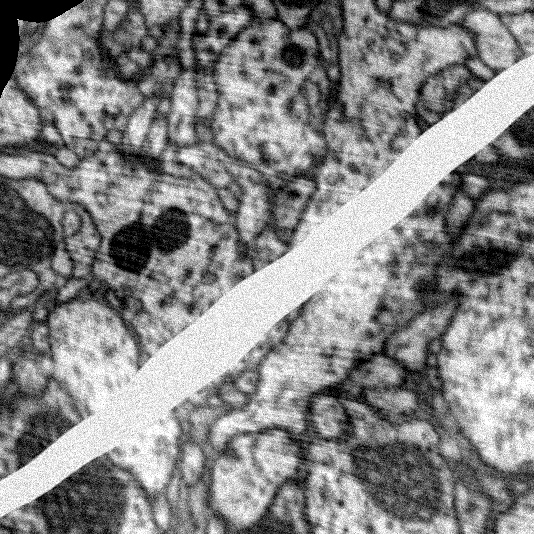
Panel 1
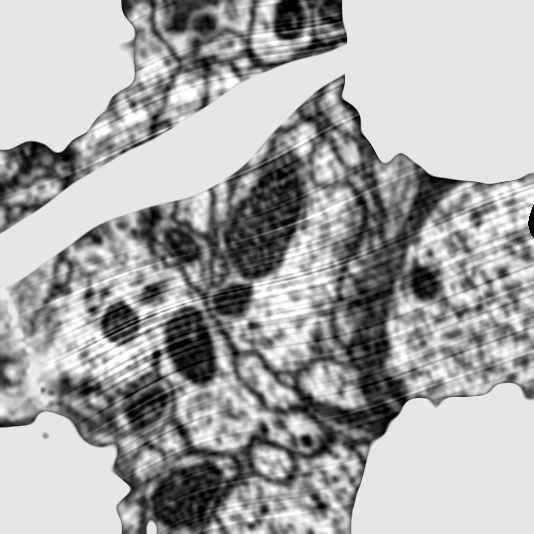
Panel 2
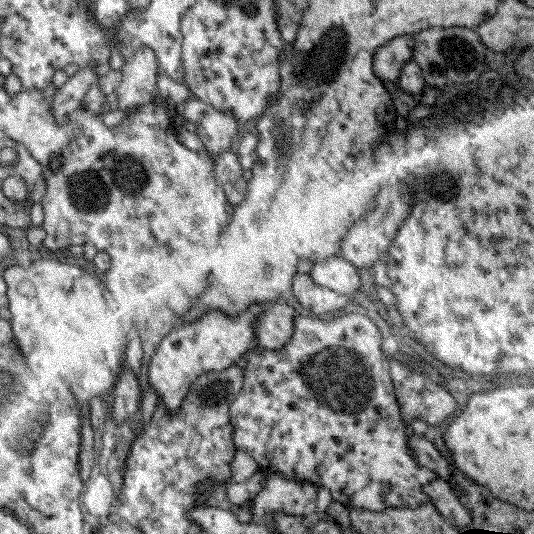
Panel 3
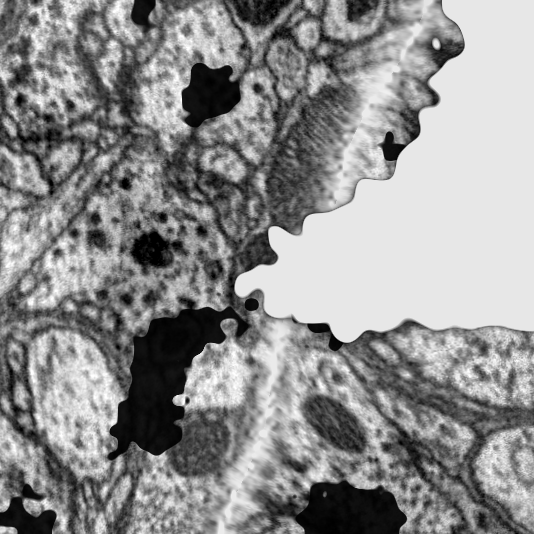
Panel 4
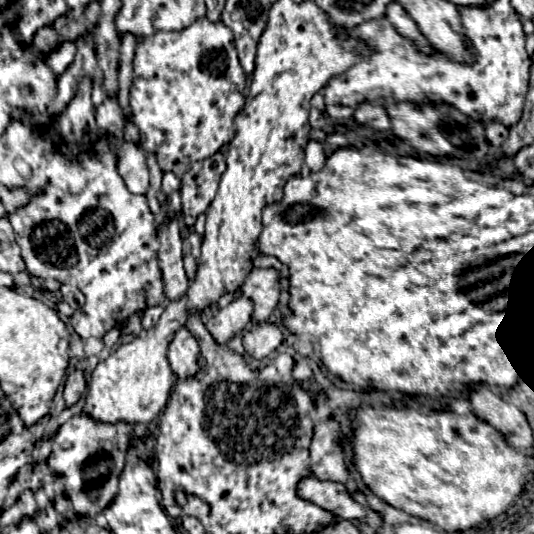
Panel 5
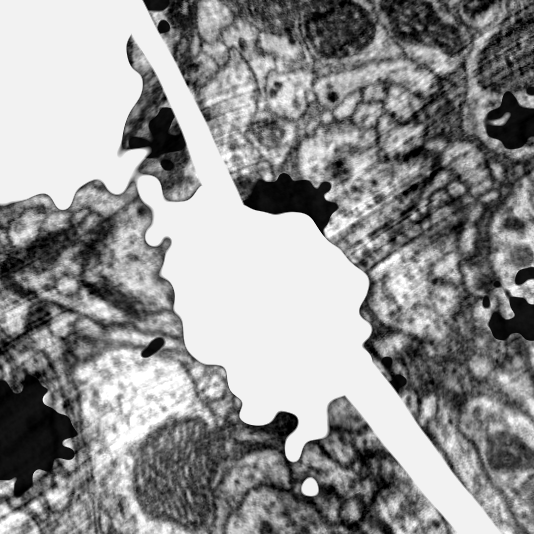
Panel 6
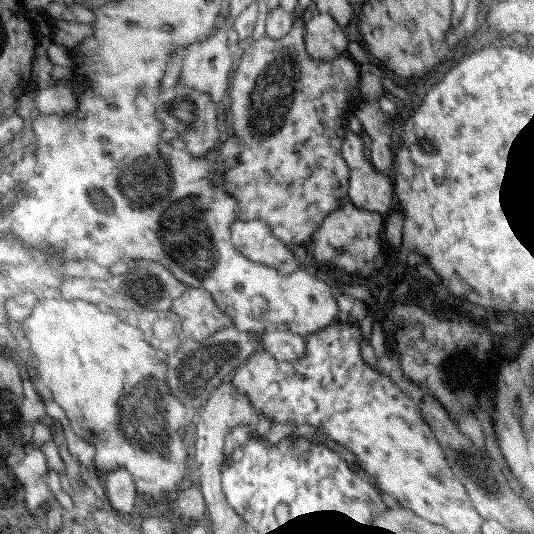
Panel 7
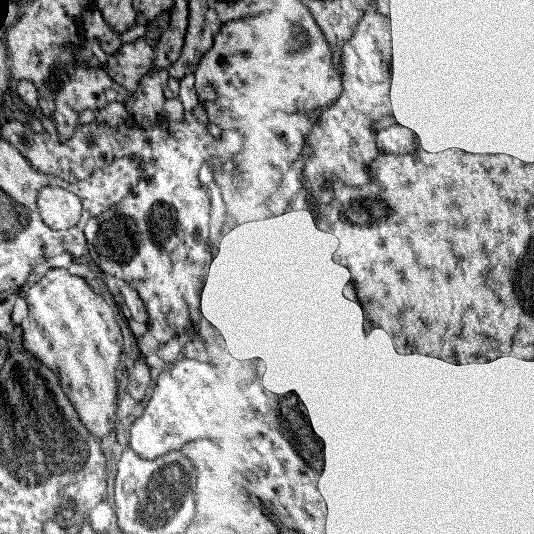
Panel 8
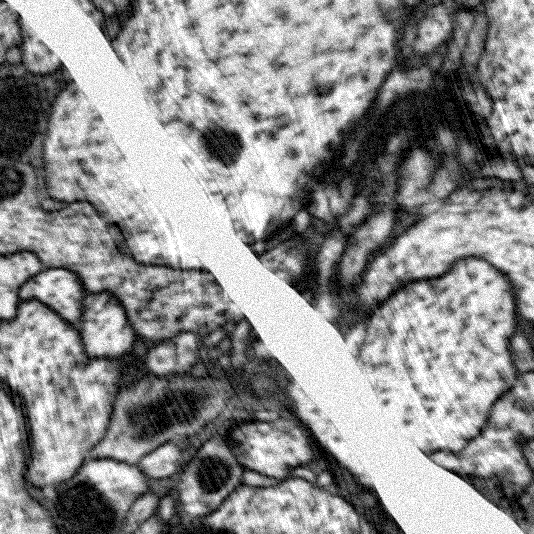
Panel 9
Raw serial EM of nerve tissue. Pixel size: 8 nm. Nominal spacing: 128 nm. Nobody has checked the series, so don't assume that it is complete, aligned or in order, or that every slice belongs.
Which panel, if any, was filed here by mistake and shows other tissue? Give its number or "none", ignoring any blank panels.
9

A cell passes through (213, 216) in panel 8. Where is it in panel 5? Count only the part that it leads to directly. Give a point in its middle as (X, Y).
(156, 179)

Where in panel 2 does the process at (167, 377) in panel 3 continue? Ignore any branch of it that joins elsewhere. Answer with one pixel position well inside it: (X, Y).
(122, 318)

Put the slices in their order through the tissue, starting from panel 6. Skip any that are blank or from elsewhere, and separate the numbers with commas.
6, 7, 2, 4, 3, 1, 5, 8

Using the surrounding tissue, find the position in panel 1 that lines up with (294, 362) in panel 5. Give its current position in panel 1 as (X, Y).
(430, 440)

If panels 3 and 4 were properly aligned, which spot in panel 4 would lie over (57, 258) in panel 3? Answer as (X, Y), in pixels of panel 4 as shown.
(56, 313)

